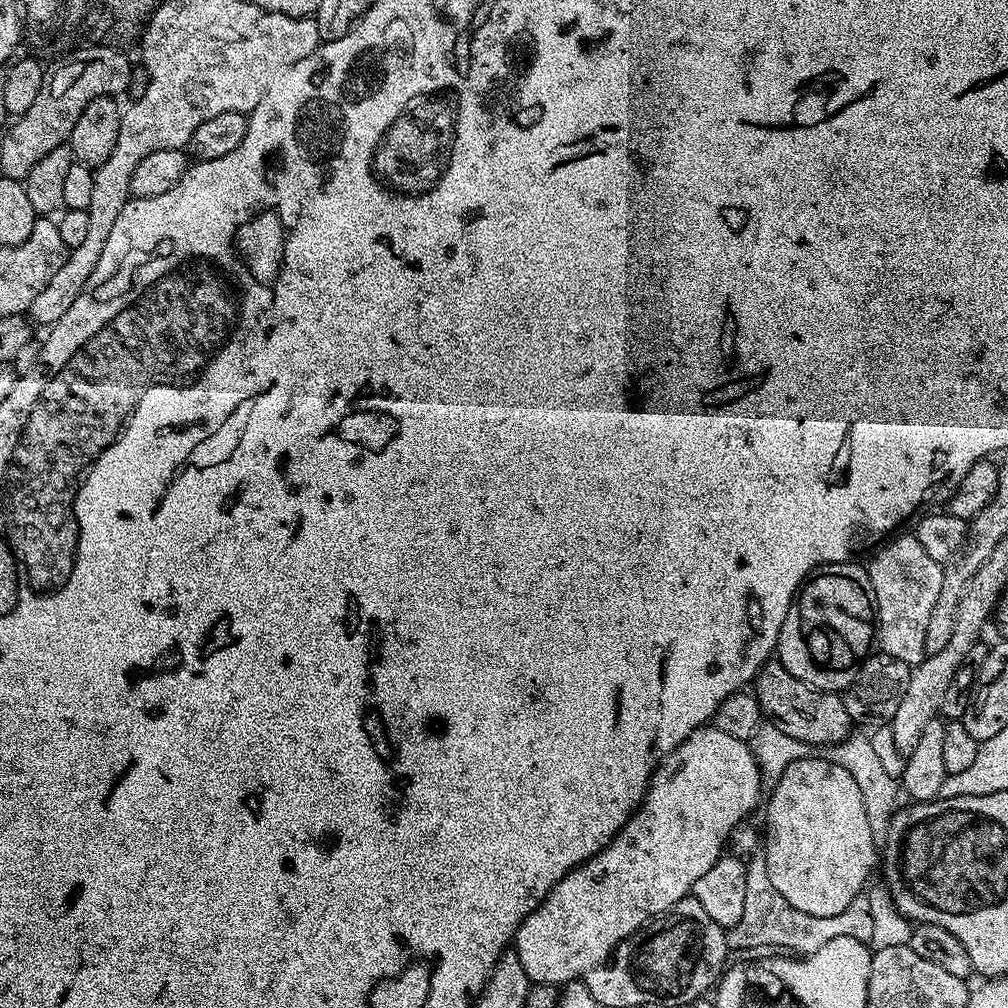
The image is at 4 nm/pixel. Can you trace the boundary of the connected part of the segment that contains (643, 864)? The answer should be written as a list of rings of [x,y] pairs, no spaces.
[[[714,726],[695,728],[672,753],[657,764],[656,771],[652,774],[652,781],[648,784],[648,793],[644,796],[644,802],[637,808],[636,813],[628,819],[626,826],[620,828],[615,838],[597,856],[591,856],[589,860],[585,860],[583,864],[564,875],[554,886],[554,890],[550,890],[548,897],[518,926],[514,951],[518,954],[518,962],[522,962],[522,970],[526,970],[529,981],[533,984],[563,986],[569,984],[571,980],[579,980],[590,969],[603,964],[622,941],[640,931],[648,921],[670,911],[683,896],[691,893],[694,882],[698,882],[698,878],[702,878],[702,874],[706,874],[706,870],[710,870],[710,866],[714,866],[720,861],[734,826],[745,823],[751,817],[748,815],[755,810],[756,803],[760,800],[760,792],[762,793],[760,767],[756,765],[752,749],[745,741],[730,738],[730,734],[722,734],[722,730],[718,730]]]

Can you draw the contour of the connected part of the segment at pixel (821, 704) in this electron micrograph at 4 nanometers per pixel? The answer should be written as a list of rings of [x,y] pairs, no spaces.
[[[773,658],[761,666],[760,673],[756,675],[754,681],[754,695],[760,704],[761,713],[767,717],[770,723],[778,726],[778,730],[782,730],[782,734],[790,734],[790,738],[798,738],[798,742],[806,742],[810,746],[816,746],[816,744],[827,746],[846,739],[853,731],[854,725],[846,714],[843,695],[823,692],[794,678],[794,674],[790,674],[790,670],[786,670],[786,666],[782,666],[779,659]]]

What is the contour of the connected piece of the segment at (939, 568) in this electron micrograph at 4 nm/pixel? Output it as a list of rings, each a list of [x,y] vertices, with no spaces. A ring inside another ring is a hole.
[[[893,535],[887,542],[881,543],[871,553],[872,561],[867,561],[866,567],[870,586],[874,586],[875,639],[879,651],[890,654],[890,658],[898,658],[898,662],[915,666],[921,664],[926,655],[926,626],[930,626],[934,602],[938,602],[938,594],[942,594],[944,564],[926,554],[916,535],[900,535]]]

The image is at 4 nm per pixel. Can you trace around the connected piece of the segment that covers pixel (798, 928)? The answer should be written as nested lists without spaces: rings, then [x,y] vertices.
[[[763,851],[753,852],[747,857],[746,863],[746,903],[742,918],[738,918],[736,925],[727,929],[729,949],[768,948],[764,950],[807,954],[821,948],[826,939],[826,922],[814,914],[806,914],[806,910],[794,910],[794,906],[790,906],[790,902],[786,902],[782,894],[778,894],[774,882],[770,882],[770,870],[766,870]]]

